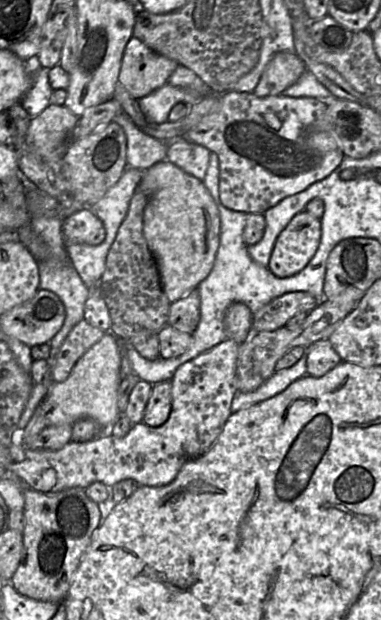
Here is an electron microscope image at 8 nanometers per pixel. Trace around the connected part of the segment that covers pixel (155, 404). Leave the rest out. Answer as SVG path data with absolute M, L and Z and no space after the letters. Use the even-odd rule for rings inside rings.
M162 381L152 386L152 391L144 411L143 423L151 427L164 424L172 409L171 381Z

